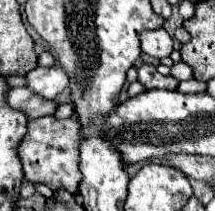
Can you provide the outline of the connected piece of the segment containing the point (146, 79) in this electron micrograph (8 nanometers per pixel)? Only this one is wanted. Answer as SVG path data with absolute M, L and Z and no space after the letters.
M143 64L139 68L139 82L145 88L165 88L165 90L177 90L179 82L173 76L161 76L155 66Z

